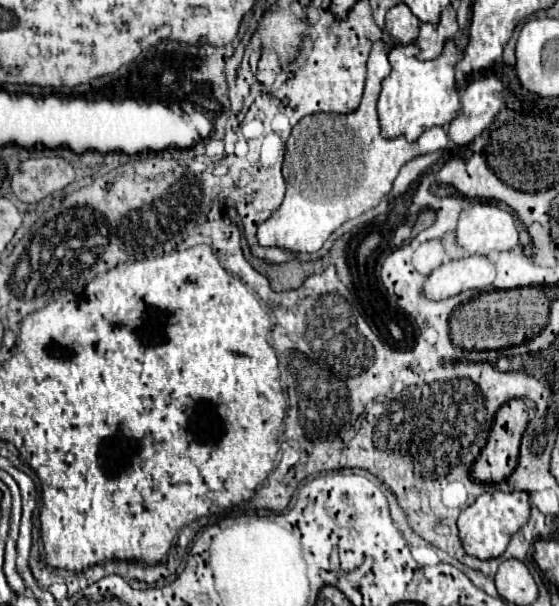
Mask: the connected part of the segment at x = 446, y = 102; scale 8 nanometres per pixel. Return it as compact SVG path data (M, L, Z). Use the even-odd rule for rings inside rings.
M453 40L445 42L441 56L435 60L419 60L411 54L411 46L395 46L391 50L391 74L381 82L379 96L379 120L383 138L407 138L415 142L425 130L449 124L459 114L459 96L455 88L455 64L461 60L461 52Z

